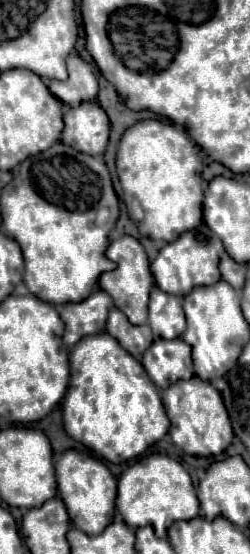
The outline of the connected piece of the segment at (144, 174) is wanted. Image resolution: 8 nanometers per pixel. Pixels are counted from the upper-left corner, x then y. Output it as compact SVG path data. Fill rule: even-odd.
M159 120L133 124L120 140L116 167L127 212L143 236L169 244L201 224L201 160L197 146L181 126Z

